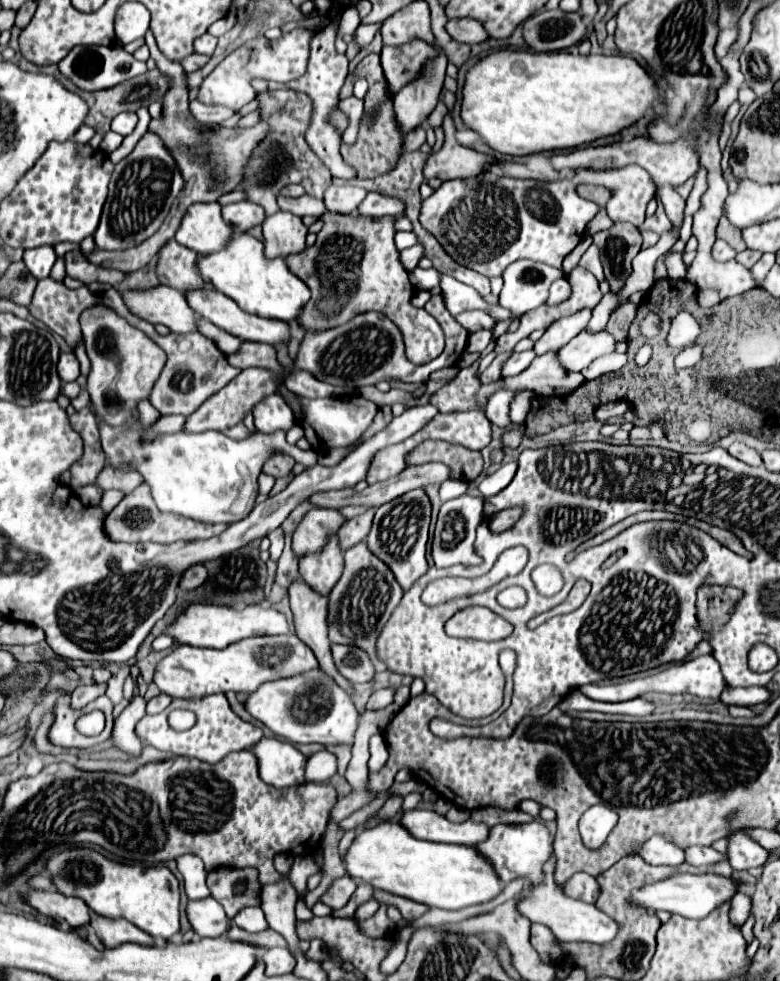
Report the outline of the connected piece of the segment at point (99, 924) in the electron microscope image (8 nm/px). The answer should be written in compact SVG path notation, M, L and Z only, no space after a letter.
M92 914L92 922L90 926L96 930L98 938L102 940L102 944L106 948L114 948L120 946L124 942L136 942L142 946L154 946L154 938L146 932L142 932L140 928L136 928L134 924L130 924L128 920L110 920L110 918L102 918L98 914Z

